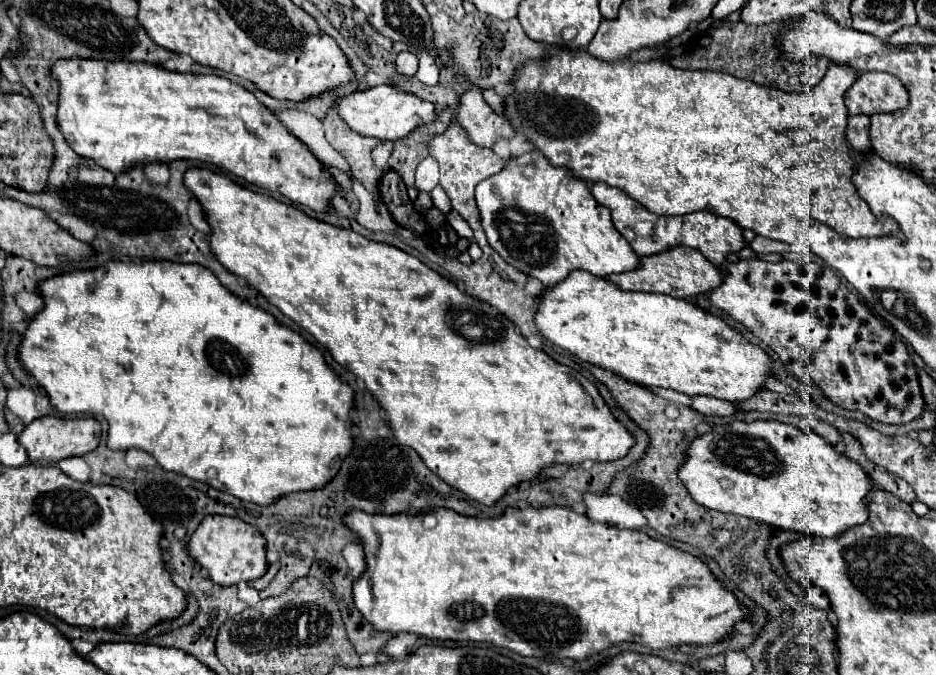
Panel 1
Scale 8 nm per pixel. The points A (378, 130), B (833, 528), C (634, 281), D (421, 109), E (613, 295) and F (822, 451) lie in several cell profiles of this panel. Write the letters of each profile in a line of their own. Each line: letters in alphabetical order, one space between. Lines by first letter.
A D
B F
C
E

